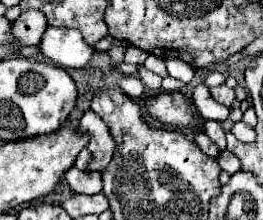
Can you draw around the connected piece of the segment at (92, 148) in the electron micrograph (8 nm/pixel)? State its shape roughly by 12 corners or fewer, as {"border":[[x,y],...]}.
{"border":[[92,110],[80,118],[80,130],[92,140],[76,158],[76,168],[104,172],[116,142]]}

